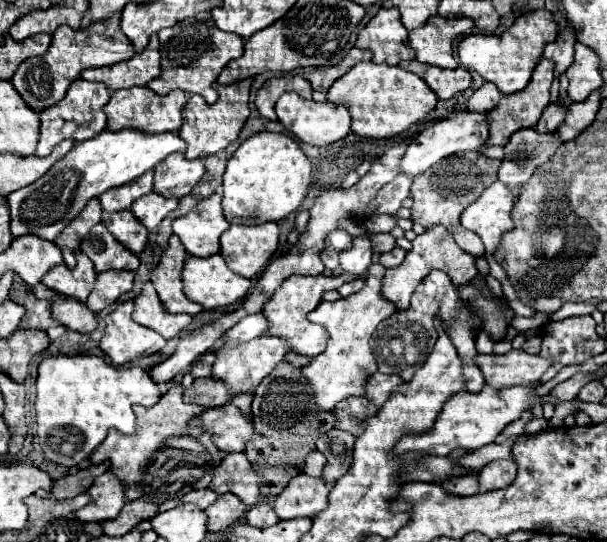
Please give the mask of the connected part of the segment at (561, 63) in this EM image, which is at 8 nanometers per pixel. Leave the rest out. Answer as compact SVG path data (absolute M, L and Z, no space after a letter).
M565 28L559 32L555 42L545 46L543 56L555 62L555 78L559 78L569 68L569 64L573 62L573 44L575 42L577 42L577 38L571 32L571 28Z

